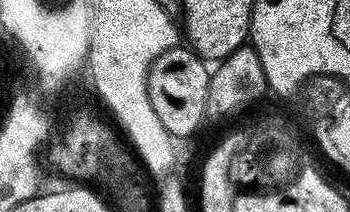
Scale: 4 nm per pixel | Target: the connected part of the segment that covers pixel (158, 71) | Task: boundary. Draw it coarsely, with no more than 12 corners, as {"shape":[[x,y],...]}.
{"shape":[[191,48],[162,52],[150,104],[176,140],[206,118],[209,67]]}

